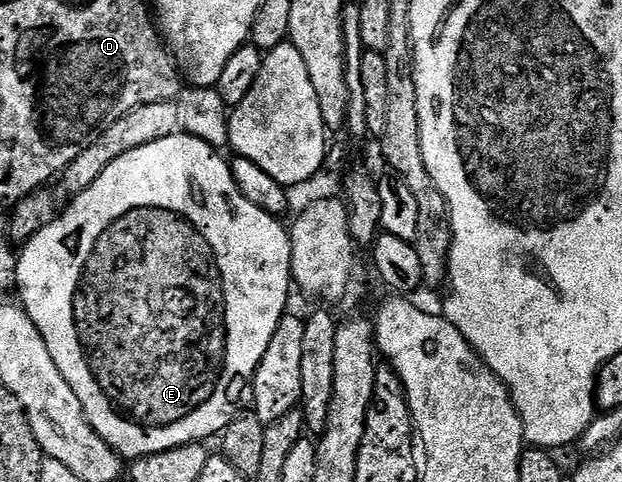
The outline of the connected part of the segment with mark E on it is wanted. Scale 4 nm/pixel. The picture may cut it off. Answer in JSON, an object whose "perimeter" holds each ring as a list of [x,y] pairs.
{"perimeter":[[[181,132],[168,136],[164,142],[153,142],[152,144],[144,144],[142,150],[133,150],[128,152],[125,158],[117,158],[112,160],[112,164],[108,168],[104,168],[104,172],[98,177],[92,185],[84,192],[80,192],[73,199],[74,202],[62,215],[55,217],[46,223],[46,226],[40,232],[36,232],[30,238],[29,242],[21,247],[18,254],[18,280],[16,283],[17,293],[22,293],[20,305],[26,311],[36,324],[36,328],[40,332],[40,336],[44,336],[44,344],[48,344],[48,352],[52,356],[52,360],[56,360],[56,368],[60,368],[60,372],[64,376],[64,380],[68,380],[68,384],[72,388],[72,392],[76,392],[76,396],[80,400],[80,404],[86,413],[86,419],[90,421],[90,427],[94,429],[101,438],[113,448],[113,450],[121,454],[123,459],[133,460],[143,458],[149,454],[159,454],[160,452],[168,452],[172,448],[180,448],[187,446],[193,442],[199,444],[205,443],[205,438],[221,435],[226,425],[239,414],[247,409],[248,404],[254,401],[254,373],[260,364],[260,360],[264,356],[264,351],[268,349],[268,340],[272,340],[272,332],[276,332],[276,324],[280,324],[282,315],[287,313],[288,306],[286,301],[290,298],[290,290],[292,291],[292,275],[290,272],[290,235],[287,227],[281,226],[279,219],[273,214],[264,212],[260,208],[256,208],[248,202],[234,202],[234,187],[236,184],[230,176],[229,165],[221,162],[220,159],[214,158],[215,151],[207,148],[202,142],[197,142],[191,134],[183,134]]]}

